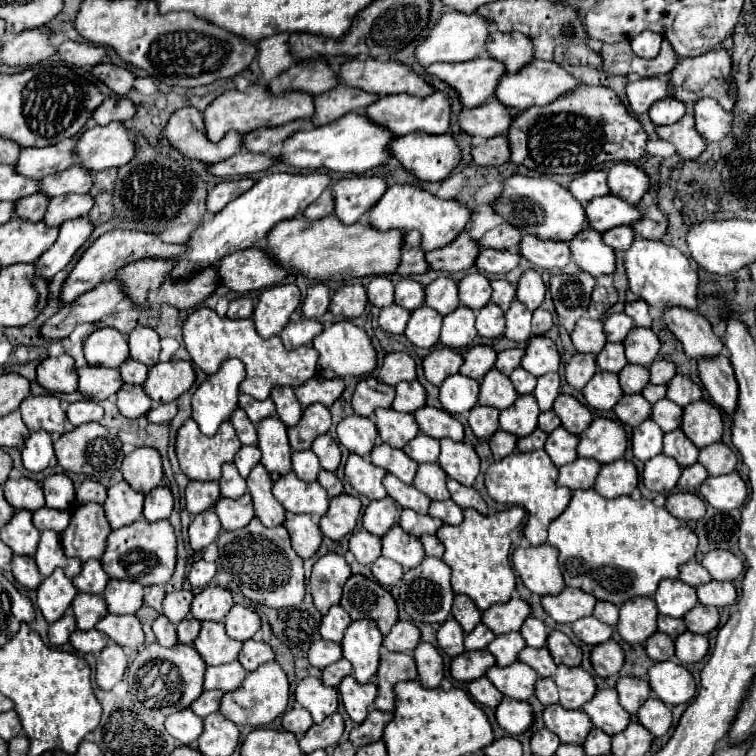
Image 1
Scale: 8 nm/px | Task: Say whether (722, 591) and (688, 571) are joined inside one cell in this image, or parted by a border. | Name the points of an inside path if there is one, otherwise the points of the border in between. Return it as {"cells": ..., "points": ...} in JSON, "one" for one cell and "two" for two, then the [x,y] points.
{"cells":"two","points":[[696,589],[699,586],[707,584],[707,582],[711,582],[711,580],[713,580]]}

